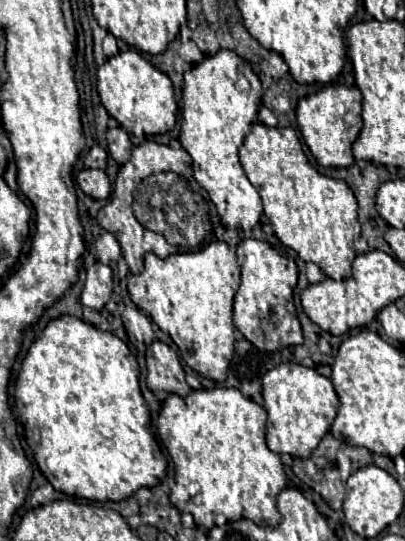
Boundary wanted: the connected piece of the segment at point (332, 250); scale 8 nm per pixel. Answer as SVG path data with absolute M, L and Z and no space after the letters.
M255 122L239 150L241 166L257 186L263 210L277 238L293 248L301 260L317 264L329 278L343 280L351 276L351 264L357 256L353 242L359 236L357 198L345 180L319 174L307 160L293 128L267 128Z

